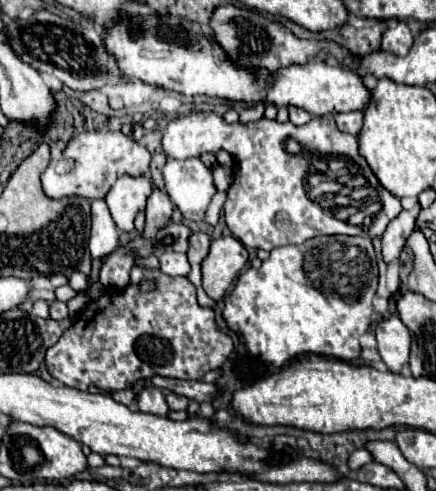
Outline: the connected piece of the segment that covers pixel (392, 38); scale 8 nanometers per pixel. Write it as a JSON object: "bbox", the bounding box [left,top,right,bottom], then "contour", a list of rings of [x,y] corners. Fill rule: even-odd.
{"bbox":[381,22,413,56],"contour":[[[399,22],[397,26],[387,28],[387,32],[383,34],[381,50],[393,52],[397,56],[405,56],[409,52],[411,44],[413,44],[413,34],[411,34],[409,26],[405,22]]]}

